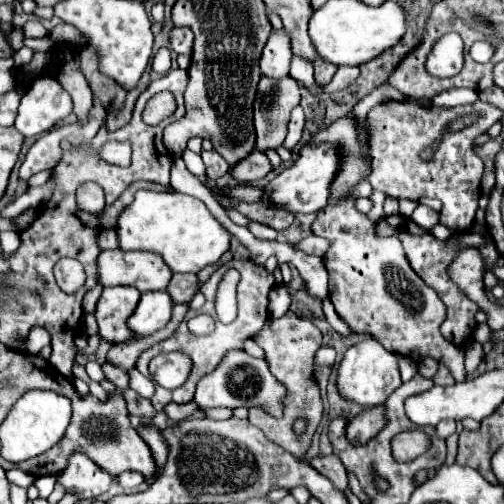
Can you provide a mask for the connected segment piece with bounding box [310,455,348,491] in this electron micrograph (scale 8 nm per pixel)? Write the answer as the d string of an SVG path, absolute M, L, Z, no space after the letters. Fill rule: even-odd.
M324 455L324 457L314 457L310 461L310 465L320 471L324 477L328 477L340 491L344 491L348 487L348 477L346 477L346 469L342 465L342 461L336 455Z

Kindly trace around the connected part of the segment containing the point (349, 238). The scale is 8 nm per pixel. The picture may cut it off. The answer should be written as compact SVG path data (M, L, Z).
M354 111L332 123L328 129L316 133L312 143L320 141L338 143L344 151L342 169L332 183L332 197L312 225L314 235L330 241L330 249L324 255L324 265L330 275L330 301L334 303L336 313L352 333L372 335L388 351L404 355L416 365L426 357L442 361L452 371L456 381L464 381L464 351L448 343L440 333L446 309L438 293L424 285L424 281L420 281L420 277L416 277L416 273L410 269L400 239L376 237L376 223L370 221L368 215L354 209L354 199L350 199L350 193L362 179L370 175L370 161L360 155Z

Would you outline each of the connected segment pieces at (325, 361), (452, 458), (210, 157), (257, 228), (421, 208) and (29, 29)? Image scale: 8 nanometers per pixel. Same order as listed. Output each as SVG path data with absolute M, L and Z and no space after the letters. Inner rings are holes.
M321 347L314 356L314 364L317 366L332 367L336 360L336 351L332 347Z
M455 433L446 439L447 455L445 464L452 465L456 462L457 449L458 449L458 434Z
M202 151L202 161L204 161L204 165L206 165L206 175L208 175L208 179L212 179L212 181L216 181L218 177L226 175L228 169L230 169L230 165L228 165L228 163L222 159L222 155L218 155L216 151Z
M250 223L250 227L248 227L248 229L250 229L250 231L252 231L252 235L254 235L254 237L258 237L258 239L272 241L272 239L276 239L276 237L278 237L278 231L274 231L274 229L266 227L266 225L260 225L260 223Z
M418 205L418 207L414 209L414 213L412 213L410 219L412 219L416 225L420 225L420 227L424 227L424 229L430 231L434 225L438 225L440 215L438 215L434 209L426 207L426 205Z
M28 21L24 25L24 35L26 37L46 37L46 29L42 27L40 21Z

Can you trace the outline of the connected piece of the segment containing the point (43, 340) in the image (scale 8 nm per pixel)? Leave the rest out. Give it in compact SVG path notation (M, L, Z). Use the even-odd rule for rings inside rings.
M34 327L32 333L28 335L28 341L26 341L26 353L30 355L38 355L42 347L50 345L50 337L48 337L48 331L42 329L42 327Z

